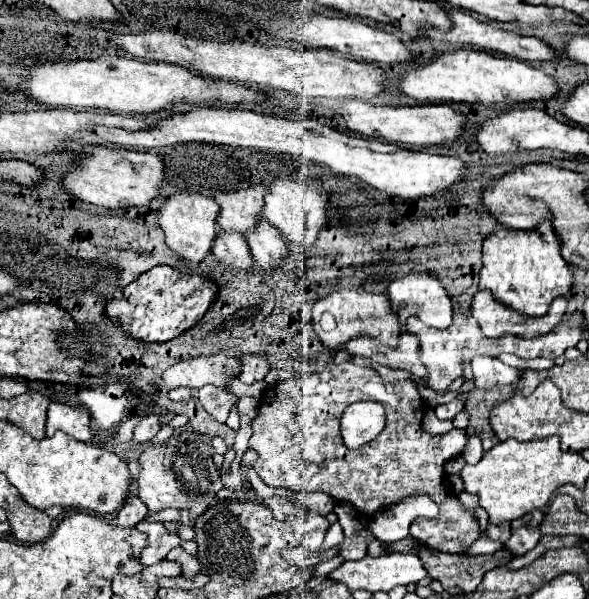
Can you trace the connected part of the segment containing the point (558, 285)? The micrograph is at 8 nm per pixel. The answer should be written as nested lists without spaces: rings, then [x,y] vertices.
[[[543,221],[531,231],[501,227],[483,241],[483,269],[479,289],[493,291],[501,303],[511,305],[525,315],[545,315],[551,301],[571,289],[571,277],[573,273],[559,253],[559,239],[555,237],[551,221]]]

